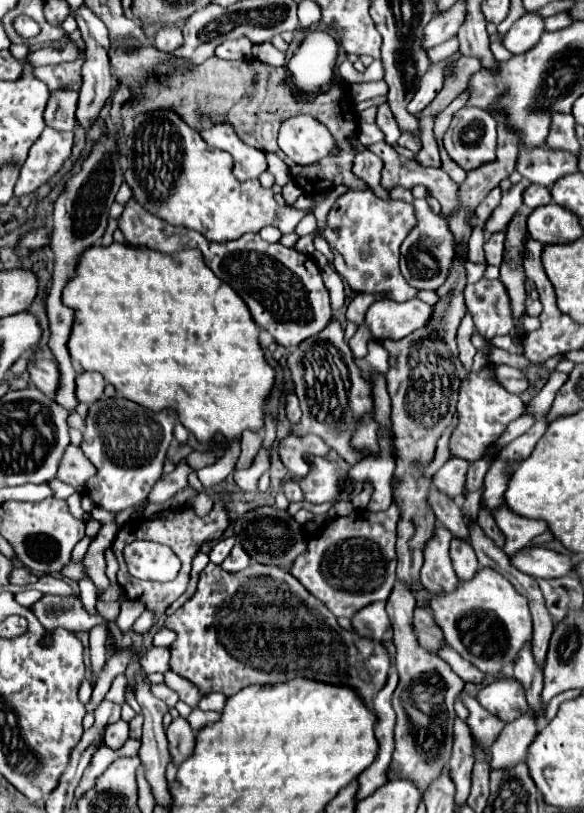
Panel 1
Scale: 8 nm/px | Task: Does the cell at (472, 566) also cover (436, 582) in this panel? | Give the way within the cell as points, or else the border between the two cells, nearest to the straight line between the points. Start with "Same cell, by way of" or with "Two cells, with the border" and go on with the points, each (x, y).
Two cells, with the border (453, 537), (453, 539), (451, 539), (450, 542), (450, 558), (452, 559), (452, 566), (455, 570), (455, 573), (457, 574), (458, 580)

